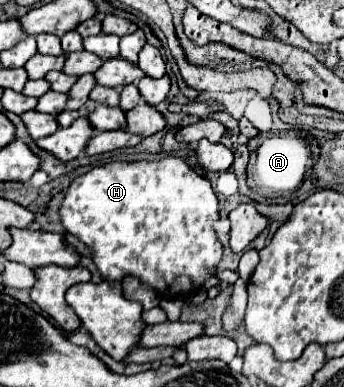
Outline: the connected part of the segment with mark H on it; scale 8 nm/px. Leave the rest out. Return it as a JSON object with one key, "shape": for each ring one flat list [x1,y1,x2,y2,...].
{"shape":[[166,157,162,161,114,161,96,167,70,185,60,217,68,233,76,235,94,251,94,263,106,281,122,281,126,275,136,275,142,283,150,283,162,297,188,297,196,285,214,275,222,259,222,245,216,239,214,223,218,221,218,199,210,181,198,175,180,157]]}

